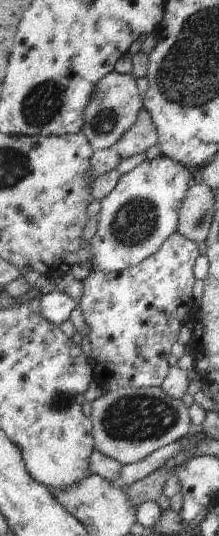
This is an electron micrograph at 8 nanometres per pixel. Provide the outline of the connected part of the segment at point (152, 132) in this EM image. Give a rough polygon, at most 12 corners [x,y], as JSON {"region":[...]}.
{"region":[[148,109],[115,143],[122,158],[145,153],[159,143]]}

